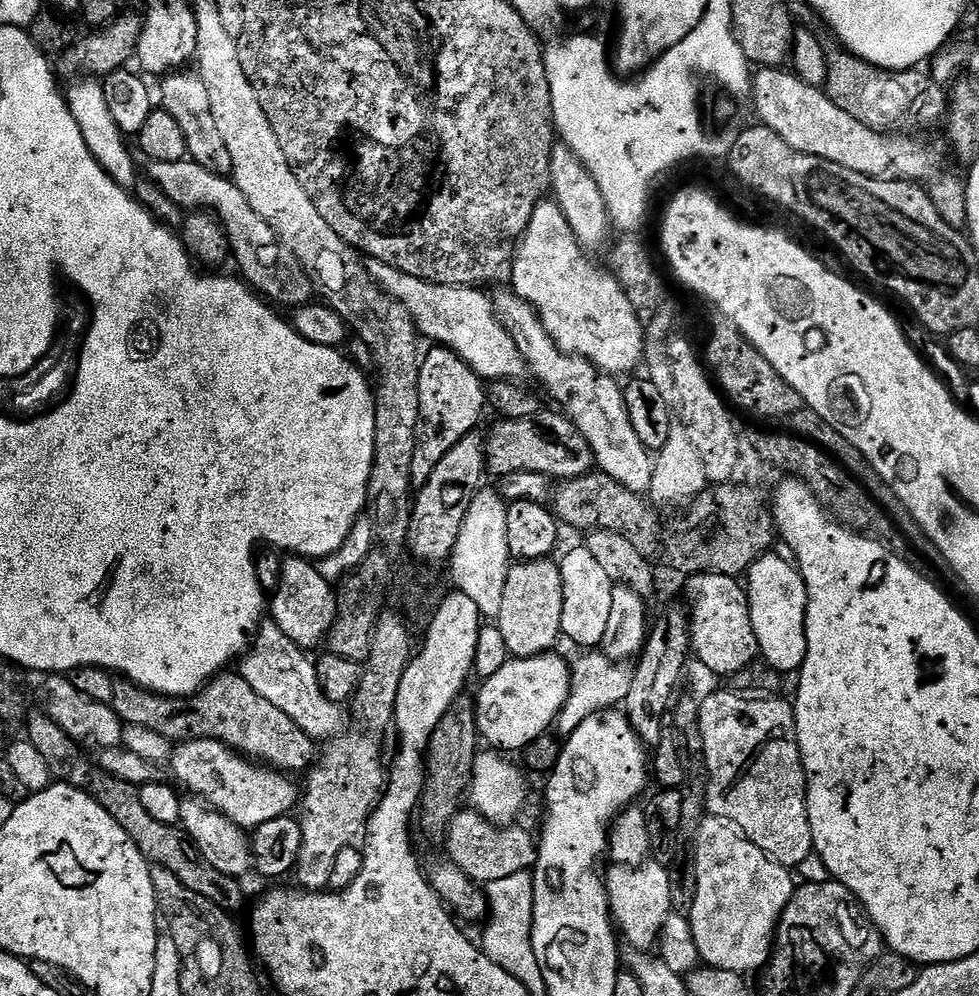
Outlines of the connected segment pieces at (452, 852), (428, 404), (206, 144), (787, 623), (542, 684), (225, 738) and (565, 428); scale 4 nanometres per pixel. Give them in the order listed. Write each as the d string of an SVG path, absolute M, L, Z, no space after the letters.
M461 810L448 823L446 841L448 840L447 859L452 860L471 880L485 886L510 874L527 872L536 866L538 840L521 826L501 826L488 820L475 810Z
M432 346L423 353L418 374L418 406L420 426L414 446L412 483L419 486L434 474L434 466L442 462L450 449L458 446L466 434L477 431L476 423L486 412L486 384L461 356L443 346Z
M178 70L169 73L161 81L162 88L160 92L158 90L159 97L160 94L162 96L160 106L177 119L178 126L185 135L189 159L198 162L200 166L205 166L211 173L229 177L233 170L233 162L226 142L215 125L214 114L211 113L210 94L207 93L199 73L194 70L188 71Z
M765 554L750 565L746 573L746 591L754 634L758 638L763 663L782 674L799 673L806 658L806 606L808 595L800 570L791 559Z
M550 651L542 653L541 656L521 656L519 658L509 658L493 677L485 679L483 683L480 684L482 685L480 693L475 693L474 696L476 702L476 730L482 737L483 743L484 740L488 743L485 745L491 746L493 749L499 750L504 754L512 754L508 752L516 751L516 753L519 753L521 750L527 748L530 742L534 742L540 736L545 735L545 733L549 731L548 727L551 729L553 725L555 725L557 718L560 716L562 706L566 706L566 698L572 689L572 669L569 661L567 659L564 661L562 657L556 655L557 653L555 651Z
M236 670L221 672L190 697L160 696L149 688L138 686L133 680L116 678L111 707L125 725L146 726L146 730L154 730L170 742L220 740L228 748L235 749L250 760L285 774L307 773L318 756L317 745L298 726L298 722L294 722L294 718L289 718L283 710L278 710L278 706L271 704L267 698L262 698L262 694L258 694L258 690L254 690L254 686L250 686L250 682L246 682L246 678Z
M541 410L530 418L501 419L496 422L500 424L493 426L492 433L487 433L484 445L487 471L491 475L493 472L496 478L503 478L518 470L530 470L556 482L573 480L593 471L592 448L586 438L573 426L567 415L556 412Z

